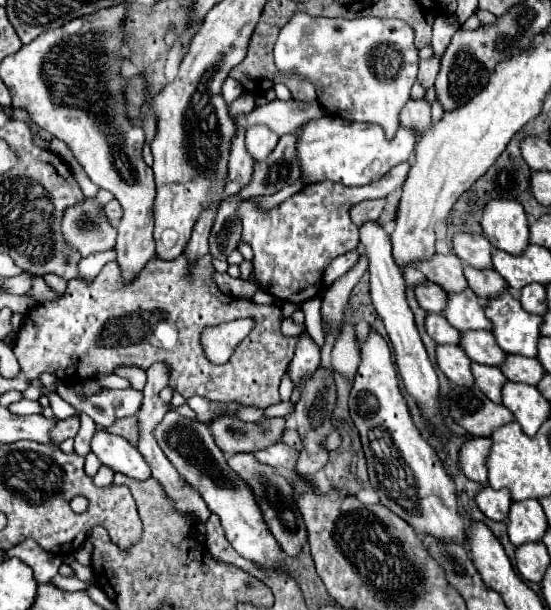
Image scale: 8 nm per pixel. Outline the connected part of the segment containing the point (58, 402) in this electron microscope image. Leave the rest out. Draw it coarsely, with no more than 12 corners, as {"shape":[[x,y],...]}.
{"shape":[[39,379],[31,386],[41,389],[49,398],[58,419],[78,417],[78,411],[56,392],[49,392]]}

